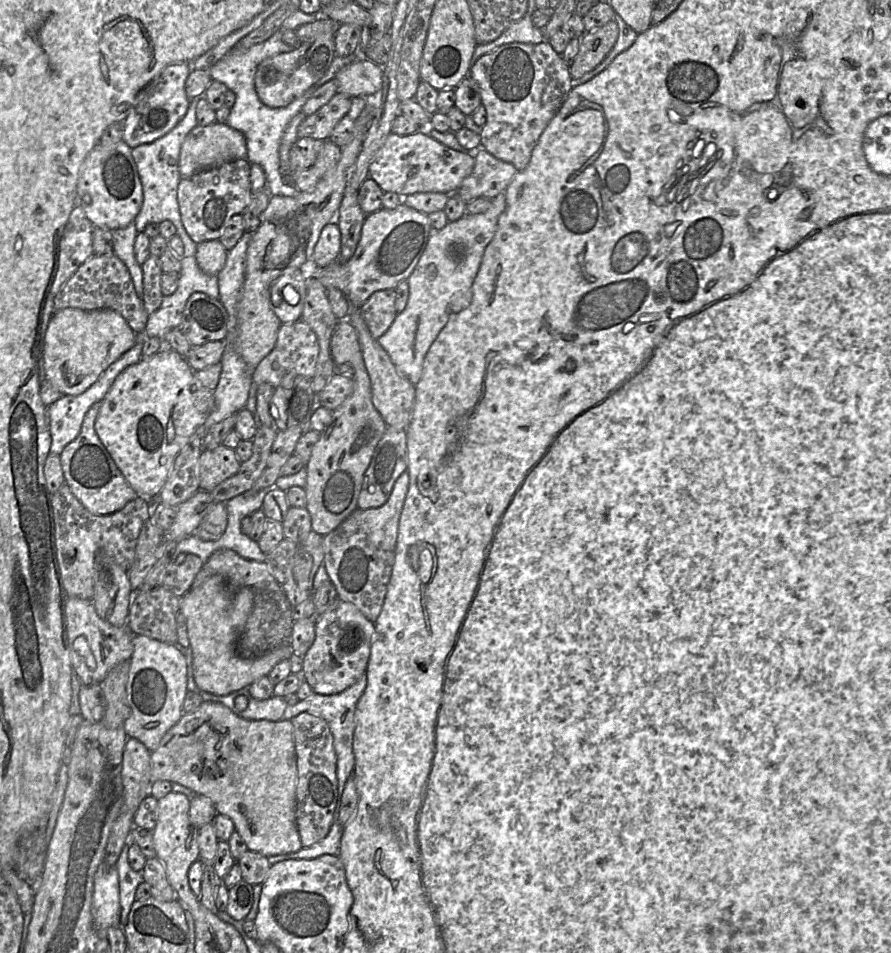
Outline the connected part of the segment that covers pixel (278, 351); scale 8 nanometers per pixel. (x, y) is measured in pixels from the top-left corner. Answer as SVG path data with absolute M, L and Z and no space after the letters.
M301 319L293 323L281 324L277 341L272 351L264 357L252 371L254 384L270 384L274 388L289 388L297 376L312 378L318 359L319 345L312 329Z

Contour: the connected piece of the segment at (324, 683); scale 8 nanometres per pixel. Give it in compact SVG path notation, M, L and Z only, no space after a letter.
M340 599L327 611L317 614L314 622L315 640L303 657L302 676L316 694L331 695L340 693L366 674L375 625L354 604Z

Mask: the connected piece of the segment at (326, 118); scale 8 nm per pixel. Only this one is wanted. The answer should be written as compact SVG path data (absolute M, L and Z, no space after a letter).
M337 92L327 104L312 115L306 116L298 127L298 139L329 139L334 127L347 115L351 107L352 98Z

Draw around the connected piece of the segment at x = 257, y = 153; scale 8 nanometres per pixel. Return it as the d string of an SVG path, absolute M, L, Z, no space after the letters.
M297 10L287 18L280 30L274 33L268 40L256 44L247 50L236 50L234 47L221 58L208 72L212 80L219 81L235 93L236 99L226 124L240 131L245 139L247 146L246 160L250 164L259 164L266 177L266 190L271 196L281 195L293 197L301 191L294 183L294 173L291 181L284 181L280 172L279 147L281 139L291 120L302 112L302 107L316 90L316 86L310 87L302 96L295 99L286 107L270 108L264 105L255 89L255 74L258 66L266 59L282 53L288 53L295 50L294 47L287 45L282 40L282 31L289 29L295 31L298 27L315 22L320 17L319 14L306 14Z

